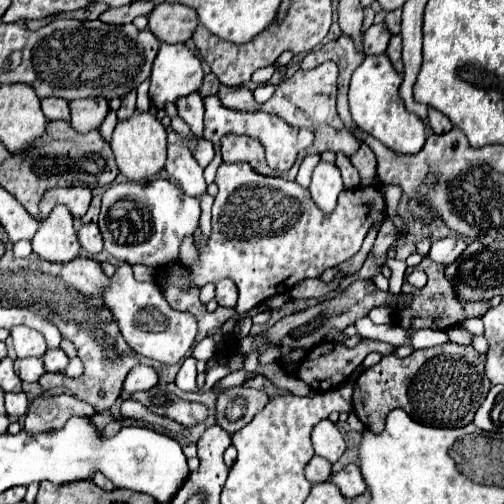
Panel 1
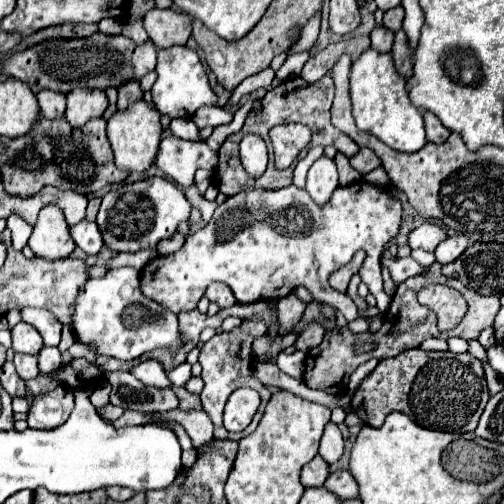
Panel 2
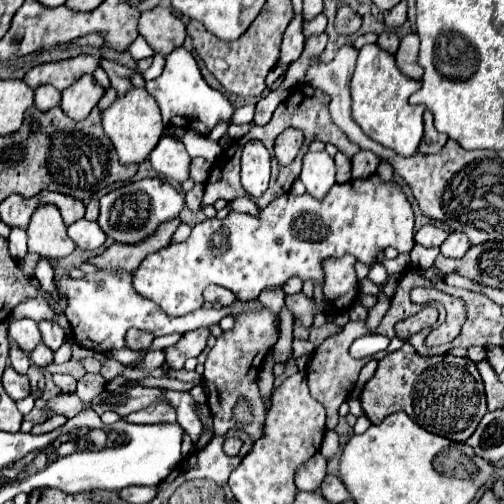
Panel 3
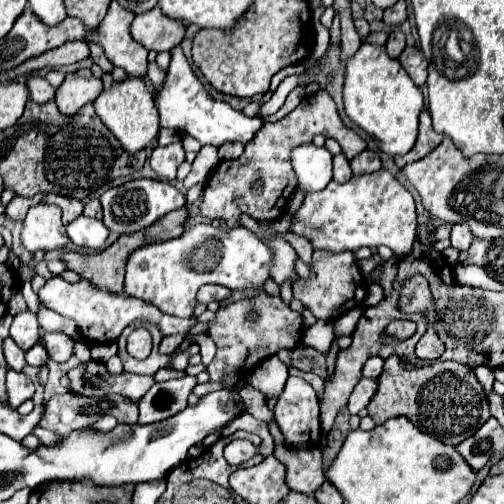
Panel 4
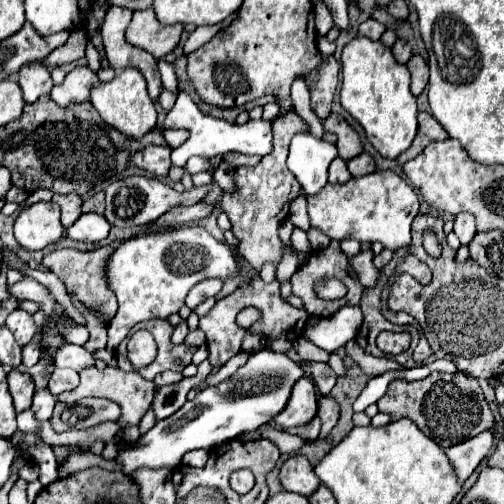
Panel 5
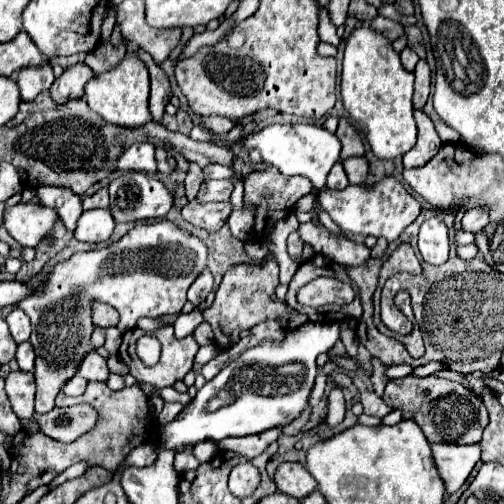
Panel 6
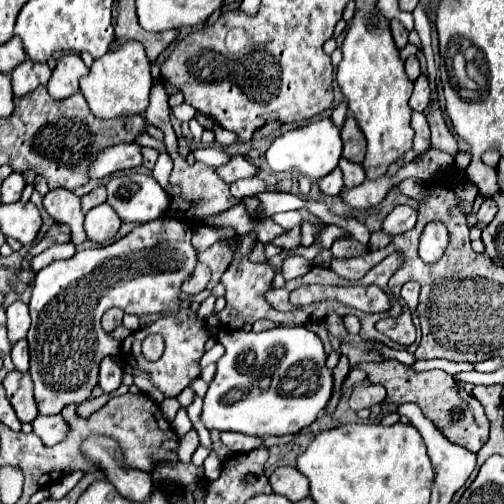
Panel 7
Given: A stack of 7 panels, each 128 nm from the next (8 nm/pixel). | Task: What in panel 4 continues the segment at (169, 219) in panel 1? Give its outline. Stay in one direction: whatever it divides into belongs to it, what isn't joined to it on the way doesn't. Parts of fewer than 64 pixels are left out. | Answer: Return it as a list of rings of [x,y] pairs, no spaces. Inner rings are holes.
[[[132,180],[104,192],[100,202],[104,208],[104,226],[110,232],[132,234],[154,224],[164,214],[176,208],[182,208],[186,204],[186,196],[178,188],[174,188],[170,182],[164,182],[164,180]]]

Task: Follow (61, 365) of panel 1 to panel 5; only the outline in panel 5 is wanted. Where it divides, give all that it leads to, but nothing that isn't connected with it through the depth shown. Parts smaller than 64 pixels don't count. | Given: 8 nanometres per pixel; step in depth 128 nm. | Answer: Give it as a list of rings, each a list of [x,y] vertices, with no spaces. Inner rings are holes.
[[[36,342],[26,344],[26,346],[22,348],[22,364],[24,364],[26,368],[32,368],[32,366],[38,364],[38,360],[40,360],[40,348],[38,348],[38,344],[36,344]]]

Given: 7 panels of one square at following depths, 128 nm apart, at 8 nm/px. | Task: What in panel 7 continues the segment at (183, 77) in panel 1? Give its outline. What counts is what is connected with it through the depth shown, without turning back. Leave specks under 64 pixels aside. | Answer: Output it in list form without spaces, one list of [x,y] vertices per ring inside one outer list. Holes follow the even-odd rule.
[[[322,118],[304,128],[286,132],[284,136],[276,138],[266,152],[266,160],[274,172],[300,172],[302,176],[308,176],[312,180],[320,180],[326,174],[330,174],[338,166],[340,156],[342,156],[340,130],[334,126],[330,118]],[[161,153],[152,170],[153,177],[158,181],[162,188],[169,185],[170,175],[173,169],[173,160],[168,153]]]

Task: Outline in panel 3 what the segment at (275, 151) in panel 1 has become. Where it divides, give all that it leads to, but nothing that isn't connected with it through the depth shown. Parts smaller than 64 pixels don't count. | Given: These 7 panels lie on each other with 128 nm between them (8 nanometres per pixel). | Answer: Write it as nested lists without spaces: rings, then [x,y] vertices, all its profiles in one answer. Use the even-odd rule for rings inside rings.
[[[288,128],[288,132],[282,132],[278,138],[276,138],[276,158],[280,160],[280,164],[288,166],[298,150],[300,150],[300,132],[294,132],[294,128]]]

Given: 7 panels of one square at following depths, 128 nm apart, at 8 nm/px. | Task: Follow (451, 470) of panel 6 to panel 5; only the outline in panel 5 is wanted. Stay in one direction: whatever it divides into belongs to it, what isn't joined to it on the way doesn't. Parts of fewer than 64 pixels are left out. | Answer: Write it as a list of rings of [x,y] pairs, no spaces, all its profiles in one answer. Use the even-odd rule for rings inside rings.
[[[486,430],[482,432],[480,436],[476,438],[470,438],[466,442],[460,442],[460,444],[454,444],[446,450],[446,456],[450,460],[450,464],[454,466],[454,474],[458,480],[466,480],[474,470],[476,466],[480,464],[480,460],[490,454],[492,450],[492,434]]]

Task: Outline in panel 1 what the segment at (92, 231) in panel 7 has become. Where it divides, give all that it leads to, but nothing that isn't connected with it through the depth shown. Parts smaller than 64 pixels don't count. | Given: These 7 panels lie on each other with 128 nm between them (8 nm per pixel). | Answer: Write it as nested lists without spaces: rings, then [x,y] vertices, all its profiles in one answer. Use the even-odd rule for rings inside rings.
[[[82,224],[78,228],[78,240],[80,240],[80,246],[90,256],[94,256],[102,250],[102,236],[100,236],[100,230],[98,230],[98,224]]]

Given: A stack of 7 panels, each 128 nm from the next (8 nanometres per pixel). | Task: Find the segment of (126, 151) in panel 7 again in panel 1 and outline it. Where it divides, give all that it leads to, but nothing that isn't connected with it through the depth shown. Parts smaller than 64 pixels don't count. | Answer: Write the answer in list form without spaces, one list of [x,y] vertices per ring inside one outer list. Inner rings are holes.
[[[168,144],[168,160],[164,170],[180,184],[188,196],[198,198],[206,194],[206,182],[202,176],[204,170],[196,164],[192,152],[184,144]]]

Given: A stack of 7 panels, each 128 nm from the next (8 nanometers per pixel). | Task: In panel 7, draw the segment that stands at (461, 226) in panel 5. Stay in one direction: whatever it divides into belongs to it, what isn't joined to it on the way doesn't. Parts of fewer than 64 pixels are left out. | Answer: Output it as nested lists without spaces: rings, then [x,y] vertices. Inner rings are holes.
[[[484,198],[482,206],[480,206],[480,212],[478,212],[478,224],[486,224],[486,222],[490,222],[490,220],[496,216],[496,212],[498,212],[496,202],[494,202],[492,198]]]

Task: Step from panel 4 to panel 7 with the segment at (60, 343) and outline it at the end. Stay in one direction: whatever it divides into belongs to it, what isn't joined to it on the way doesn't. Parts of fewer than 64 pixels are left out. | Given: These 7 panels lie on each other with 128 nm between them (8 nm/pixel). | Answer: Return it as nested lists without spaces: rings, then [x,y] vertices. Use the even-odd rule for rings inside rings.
[[[104,358],[100,364],[100,388],[110,394],[122,384],[122,364],[114,358]]]

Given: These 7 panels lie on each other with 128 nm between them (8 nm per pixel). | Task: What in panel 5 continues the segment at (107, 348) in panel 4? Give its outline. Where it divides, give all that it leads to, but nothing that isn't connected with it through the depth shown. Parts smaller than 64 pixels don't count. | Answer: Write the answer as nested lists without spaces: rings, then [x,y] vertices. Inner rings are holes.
[[[186,226],[186,228],[178,228],[178,230],[170,230],[170,232],[148,232],[148,234],[138,234],[138,236],[124,240],[120,244],[120,248],[116,248],[112,252],[112,256],[108,258],[108,262],[104,266],[106,282],[118,298],[116,316],[112,322],[108,322],[108,346],[106,348],[114,350],[116,344],[120,344],[120,340],[124,340],[128,336],[130,328],[138,322],[152,320],[152,318],[166,320],[170,314],[176,314],[184,306],[184,298],[186,298],[188,290],[194,284],[198,284],[200,280],[230,278],[230,276],[236,276],[238,270],[240,270],[240,266],[236,264],[232,250],[226,244],[212,238],[200,226],[190,226],[190,228]]]

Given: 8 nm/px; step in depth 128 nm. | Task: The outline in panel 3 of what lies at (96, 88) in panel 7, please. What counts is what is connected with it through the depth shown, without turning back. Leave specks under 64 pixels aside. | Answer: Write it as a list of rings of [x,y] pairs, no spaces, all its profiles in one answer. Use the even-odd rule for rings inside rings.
[[[130,88],[124,96],[118,96],[104,112],[102,112],[102,124],[106,136],[112,140],[118,158],[122,164],[142,164],[148,154],[156,148],[158,140],[162,138],[164,124],[160,118],[160,108],[156,100],[146,92],[146,88]]]

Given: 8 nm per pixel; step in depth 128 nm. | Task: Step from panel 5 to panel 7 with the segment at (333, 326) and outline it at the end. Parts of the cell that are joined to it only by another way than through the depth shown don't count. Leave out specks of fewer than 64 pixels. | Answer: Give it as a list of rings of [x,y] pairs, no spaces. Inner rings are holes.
[[[272,328],[264,332],[244,332],[234,330],[218,332],[218,340],[224,344],[226,352],[216,362],[218,370],[216,376],[208,388],[208,394],[204,398],[204,410],[202,410],[202,422],[208,430],[216,428],[220,432],[240,432],[248,436],[286,436],[296,434],[302,428],[310,426],[318,414],[328,406],[334,378],[332,370],[326,366],[324,346],[318,334],[314,334],[308,328]]]

